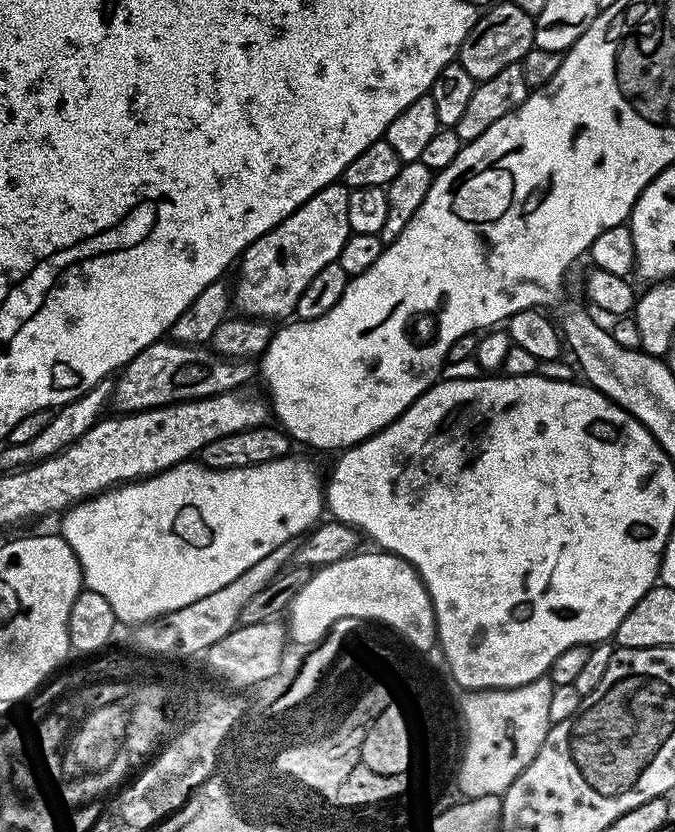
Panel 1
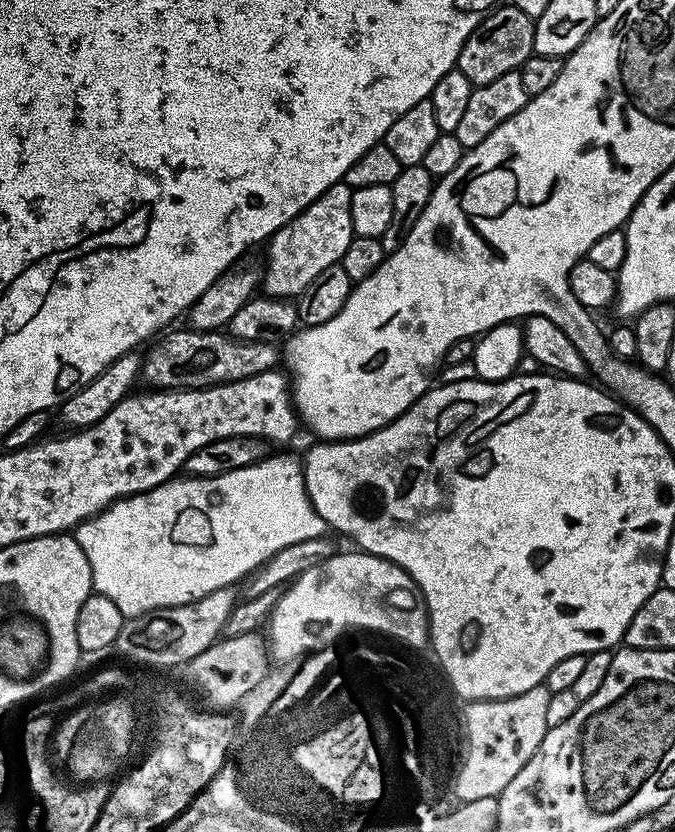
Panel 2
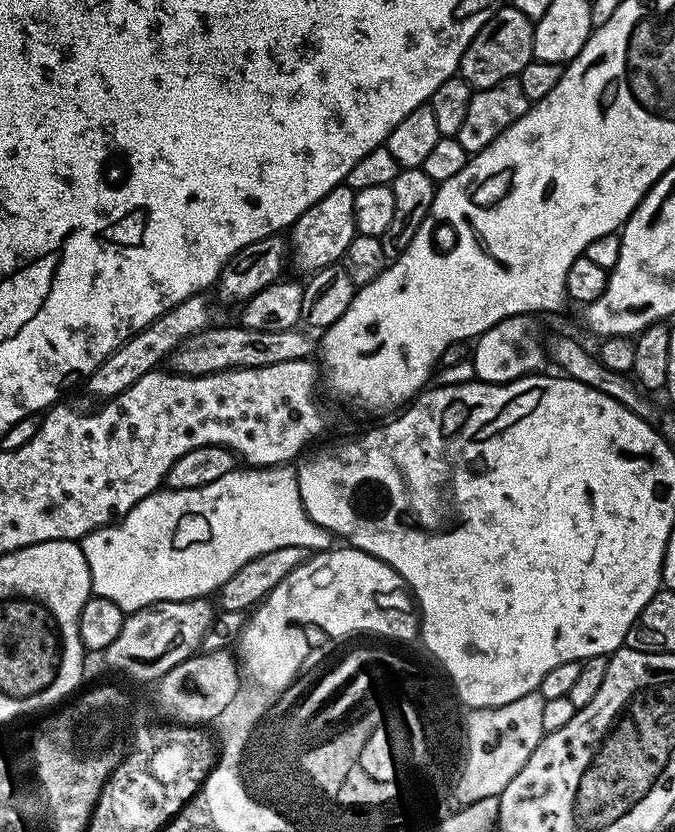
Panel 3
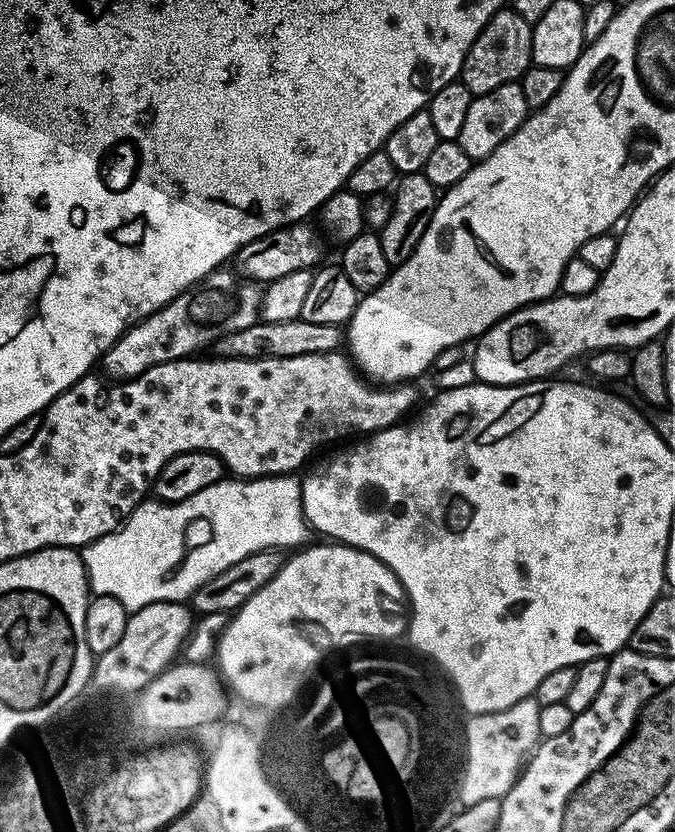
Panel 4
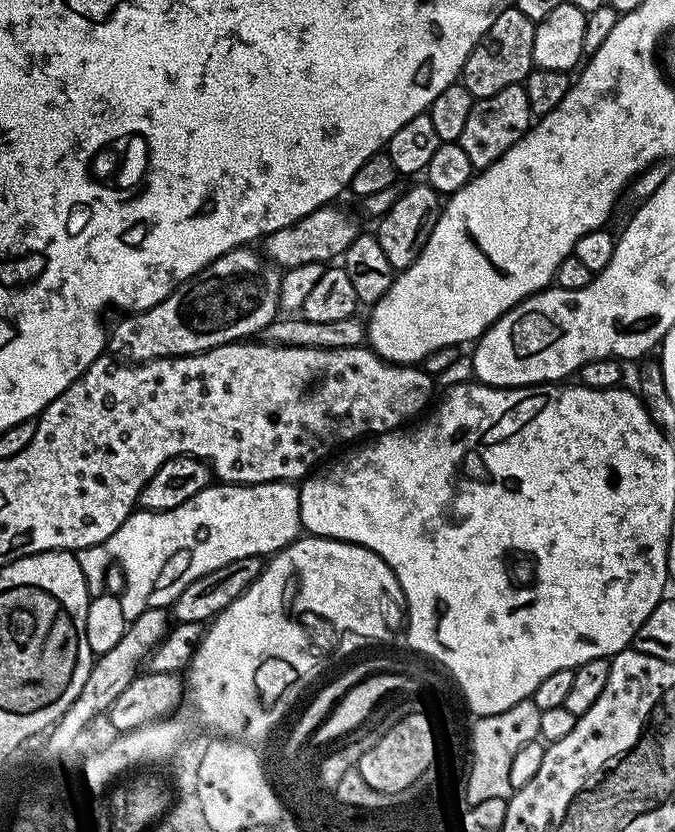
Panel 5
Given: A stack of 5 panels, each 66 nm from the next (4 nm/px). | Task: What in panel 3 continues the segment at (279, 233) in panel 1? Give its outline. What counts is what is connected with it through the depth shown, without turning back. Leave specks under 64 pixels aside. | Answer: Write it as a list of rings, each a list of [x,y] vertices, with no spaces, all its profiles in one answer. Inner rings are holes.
[[[346,184],[336,185],[314,206],[307,208],[290,229],[290,260],[303,274],[337,263],[358,234],[354,216],[354,193]]]

